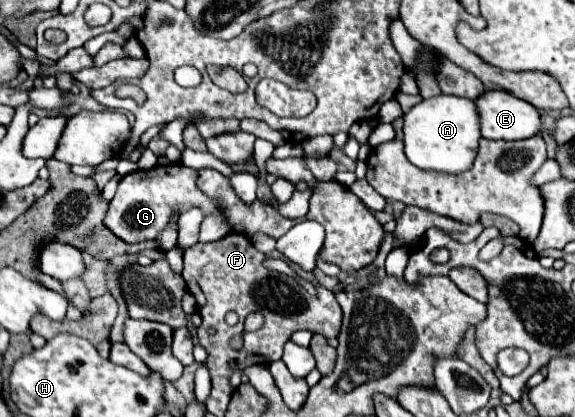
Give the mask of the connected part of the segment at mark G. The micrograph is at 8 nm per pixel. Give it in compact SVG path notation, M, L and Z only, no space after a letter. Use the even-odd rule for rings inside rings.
M157 164L155 168L149 170L135 170L121 178L119 188L109 204L105 224L121 240L129 244L137 244L157 238L167 228L173 214L183 214L189 208L199 208L205 216L215 212L225 214L221 202L217 198L207 196L197 186L197 178L199 172L183 164Z

